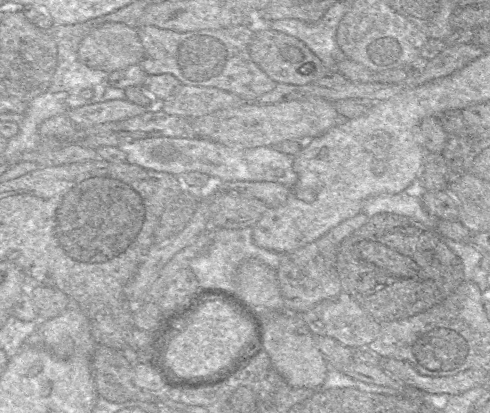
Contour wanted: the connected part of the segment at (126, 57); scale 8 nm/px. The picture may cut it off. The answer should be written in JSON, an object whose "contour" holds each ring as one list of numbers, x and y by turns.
{"contour":[[107,22,80,43,78,58,86,66,111,73,139,64,144,48,136,27]]}

